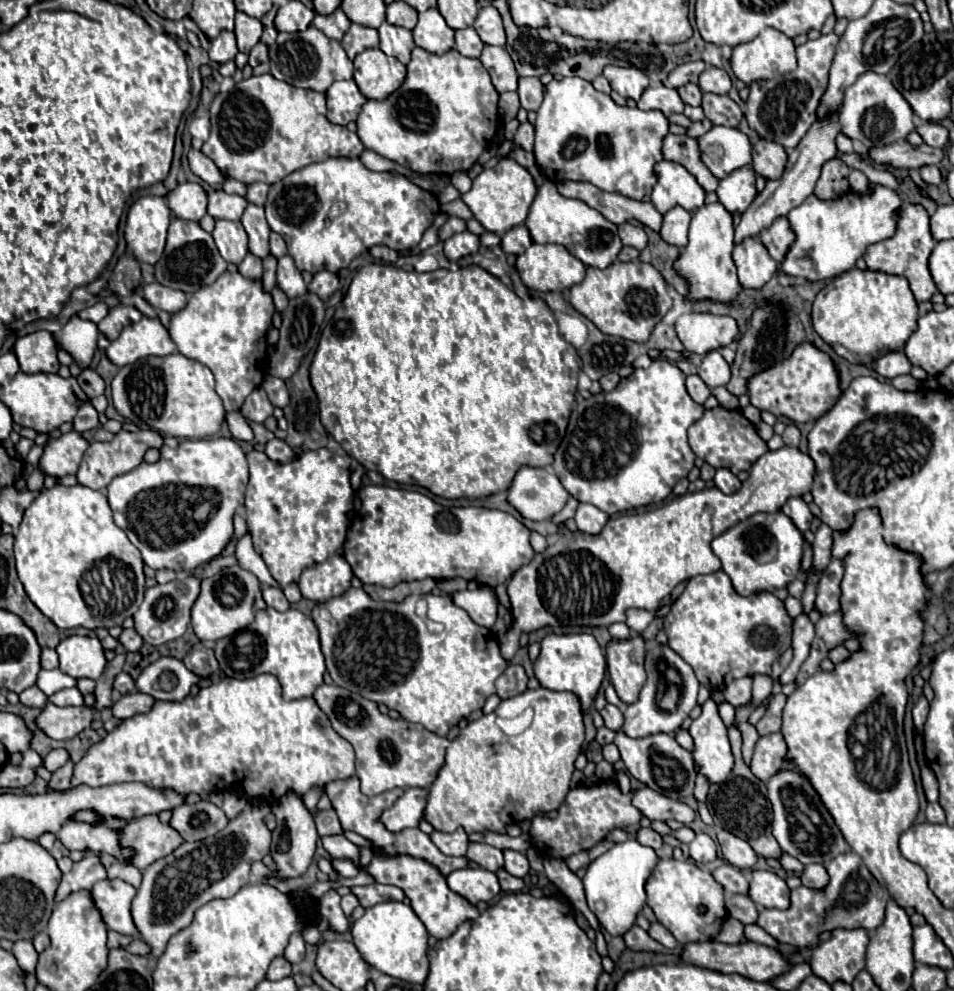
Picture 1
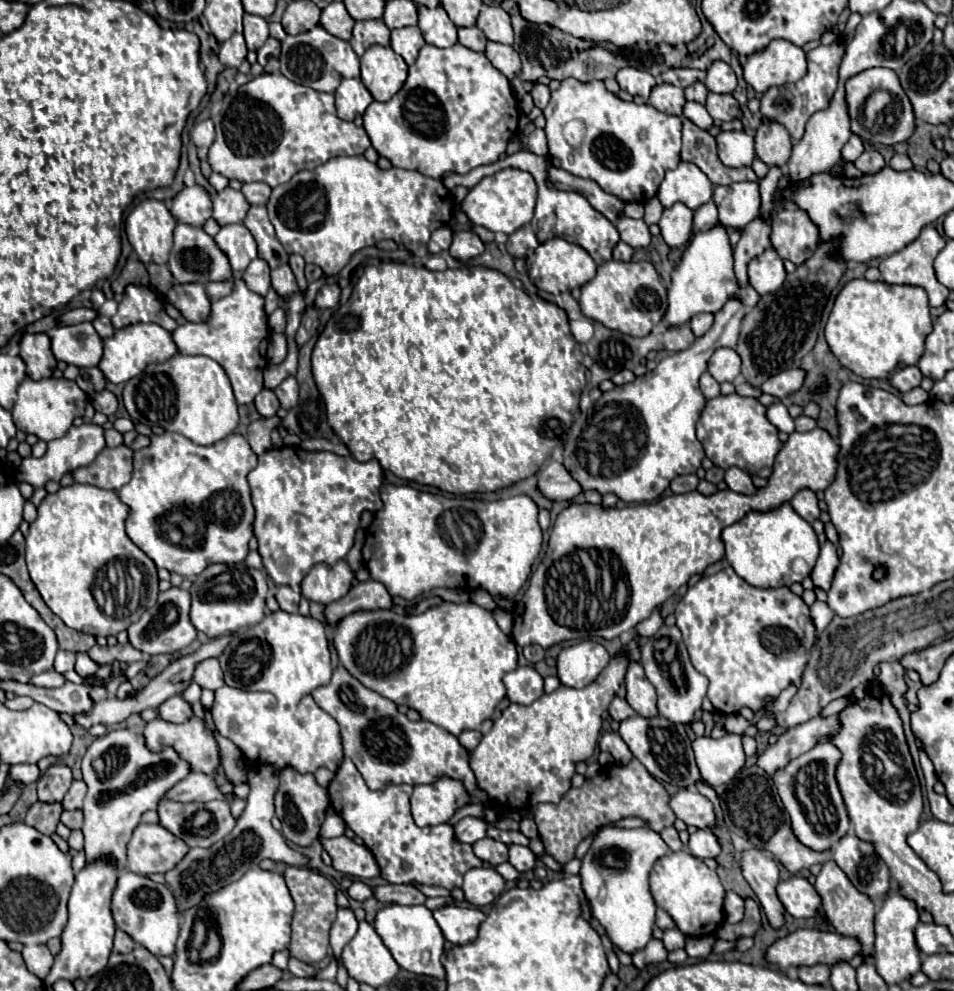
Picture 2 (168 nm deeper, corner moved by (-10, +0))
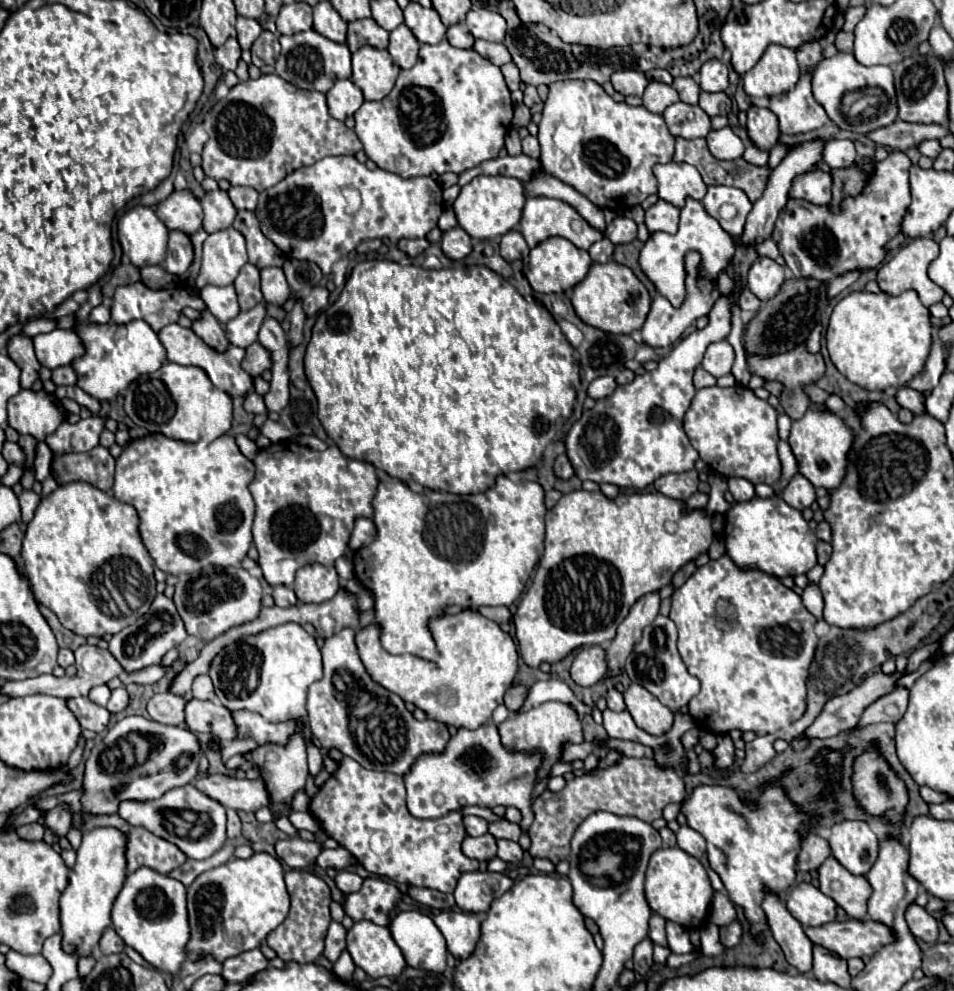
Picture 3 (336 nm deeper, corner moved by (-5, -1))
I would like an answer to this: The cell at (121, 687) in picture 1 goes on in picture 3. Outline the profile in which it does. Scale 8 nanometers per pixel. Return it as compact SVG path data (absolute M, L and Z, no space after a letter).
M117 687L117 689L113 689L113 693L111 693L111 699L109 699L109 703L107 703L107 711L111 711L111 713L123 711L123 709L127 707L127 703L129 703L129 693L127 693L127 689L125 689L125 687Z

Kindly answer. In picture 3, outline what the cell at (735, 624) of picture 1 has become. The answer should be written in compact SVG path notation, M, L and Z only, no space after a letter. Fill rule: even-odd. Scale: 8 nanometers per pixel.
M723 555L721 559L709 561L705 567L699 567L683 583L683 587L679 587L673 593L671 599L673 599L673 605L671 605L669 617L679 629L677 647L679 647L681 659L687 665L687 671L701 681L701 691L689 703L689 713L693 715L693 719L697 721L699 727L709 729L713 733L729 733L731 729L741 729L741 731L755 731L757 735L763 735L763 733L775 733L775 731L791 725L795 719L799 719L799 715L803 715L803 699L807 695L805 681L807 681L807 671L809 671L809 665L811 665L811 659L813 659L813 653L815 653L815 647L817 647L817 635L813 631L815 617L805 609L801 597L793 589L787 589L779 579L771 579L771 575L759 575L759 571L739 571L735 567L735 563L731 563L731 559L727 559L727 555ZM719 601L727 601L733 607L733 611L737 615L733 621L725 621L725 623L719 621L719 617L717 617L719 615Z

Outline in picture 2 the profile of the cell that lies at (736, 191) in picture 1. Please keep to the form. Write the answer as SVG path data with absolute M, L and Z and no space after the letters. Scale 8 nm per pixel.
M734 182L728 186L716 186L712 198L720 214L720 224L726 228L744 230L758 216L758 182Z

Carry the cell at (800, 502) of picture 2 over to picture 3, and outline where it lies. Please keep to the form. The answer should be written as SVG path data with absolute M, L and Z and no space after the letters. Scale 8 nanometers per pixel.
M795 475L795 477L789 481L789 485L785 487L783 499L785 499L791 507L803 511L803 509L811 507L811 503L815 501L815 489L813 489L813 485L811 485L807 479L803 479L801 475Z

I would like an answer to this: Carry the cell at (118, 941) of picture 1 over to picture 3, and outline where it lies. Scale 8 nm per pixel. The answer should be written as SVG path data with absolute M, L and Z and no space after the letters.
M105 929L105 933L103 933L103 937L101 937L101 941L99 941L99 949L101 949L101 953L105 953L105 955L111 955L111 953L123 953L125 951L125 943L123 943L123 939L115 933L115 929Z

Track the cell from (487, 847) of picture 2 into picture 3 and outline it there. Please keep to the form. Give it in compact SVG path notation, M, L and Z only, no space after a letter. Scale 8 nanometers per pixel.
M485 833L481 837L465 837L463 853L477 861L491 861L497 857L497 841L491 833Z

